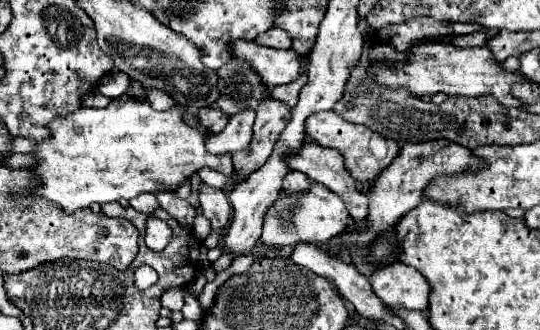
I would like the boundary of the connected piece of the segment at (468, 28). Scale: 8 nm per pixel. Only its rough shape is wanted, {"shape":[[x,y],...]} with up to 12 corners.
{"shape":[[450,23],[457,35],[472,34],[484,29],[477,23]]}

